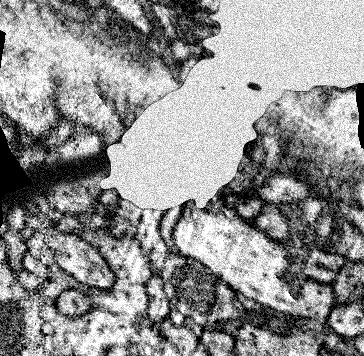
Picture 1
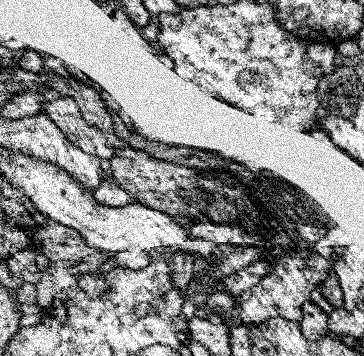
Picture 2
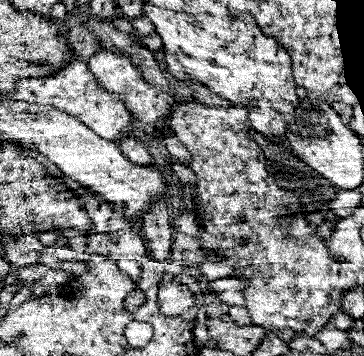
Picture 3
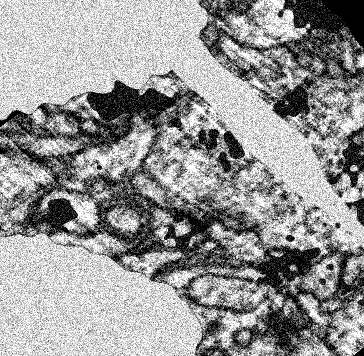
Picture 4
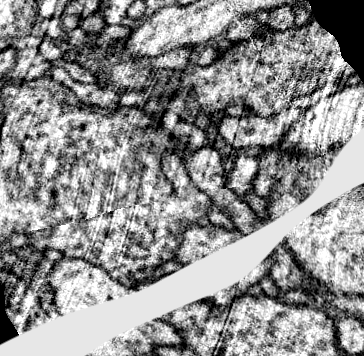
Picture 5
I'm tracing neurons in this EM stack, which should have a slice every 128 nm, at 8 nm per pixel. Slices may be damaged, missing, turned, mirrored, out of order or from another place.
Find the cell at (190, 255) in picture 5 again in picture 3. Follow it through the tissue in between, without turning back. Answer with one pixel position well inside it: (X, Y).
(147, 103)

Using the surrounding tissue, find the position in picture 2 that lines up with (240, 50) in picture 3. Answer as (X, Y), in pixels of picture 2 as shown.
(232, 27)

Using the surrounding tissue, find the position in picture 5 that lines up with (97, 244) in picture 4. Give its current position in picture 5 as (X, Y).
(238, 145)

